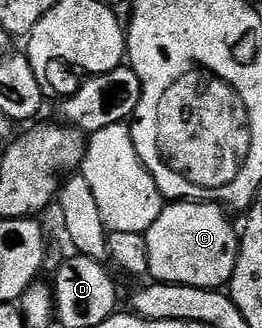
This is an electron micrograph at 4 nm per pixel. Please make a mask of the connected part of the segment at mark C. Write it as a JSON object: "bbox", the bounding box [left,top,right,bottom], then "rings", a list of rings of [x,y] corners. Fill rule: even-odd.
{"bbox":[145,199,240,289],"rings":[[[186,199],[181,202],[170,202],[165,205],[160,214],[160,218],[156,218],[156,222],[152,222],[152,226],[145,232],[146,246],[148,250],[148,266],[150,267],[149,275],[160,284],[183,284],[184,286],[196,286],[197,288],[221,289],[223,286],[229,285],[232,274],[236,270],[236,262],[238,261],[238,246],[240,243],[239,233],[234,232],[234,224],[229,220],[227,209],[221,203],[215,204],[198,204],[193,199]]]}

